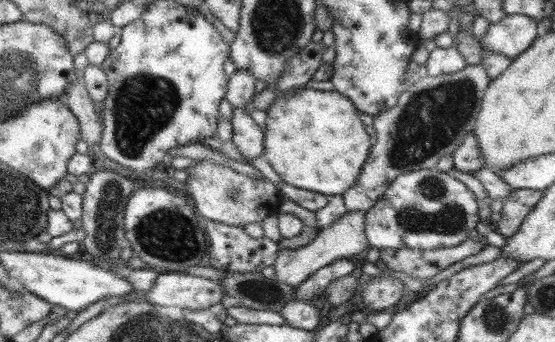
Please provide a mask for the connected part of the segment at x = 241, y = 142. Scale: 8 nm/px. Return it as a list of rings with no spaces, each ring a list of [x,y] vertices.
[[[233,108],[229,119],[233,127],[232,143],[248,159],[264,153],[264,134],[245,108]]]

